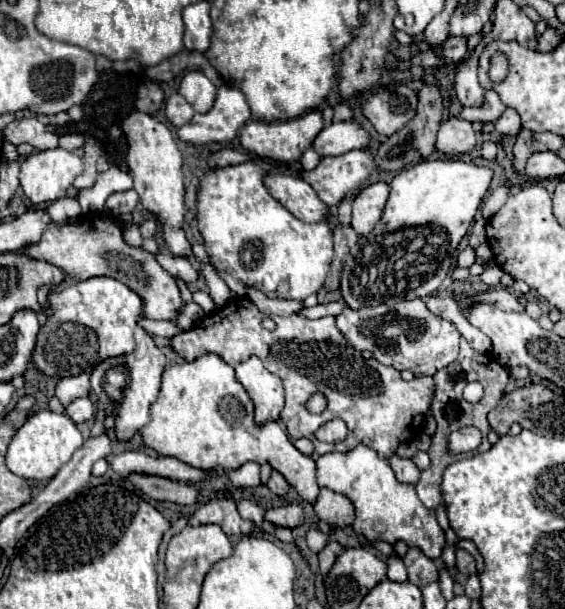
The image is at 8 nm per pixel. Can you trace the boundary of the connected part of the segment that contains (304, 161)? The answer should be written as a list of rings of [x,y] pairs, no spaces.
[[[306,149],[304,153],[302,153],[302,157],[300,157],[300,165],[306,169],[306,171],[310,171],[310,169],[314,169],[318,163],[320,163],[320,155],[314,151],[314,149]]]

